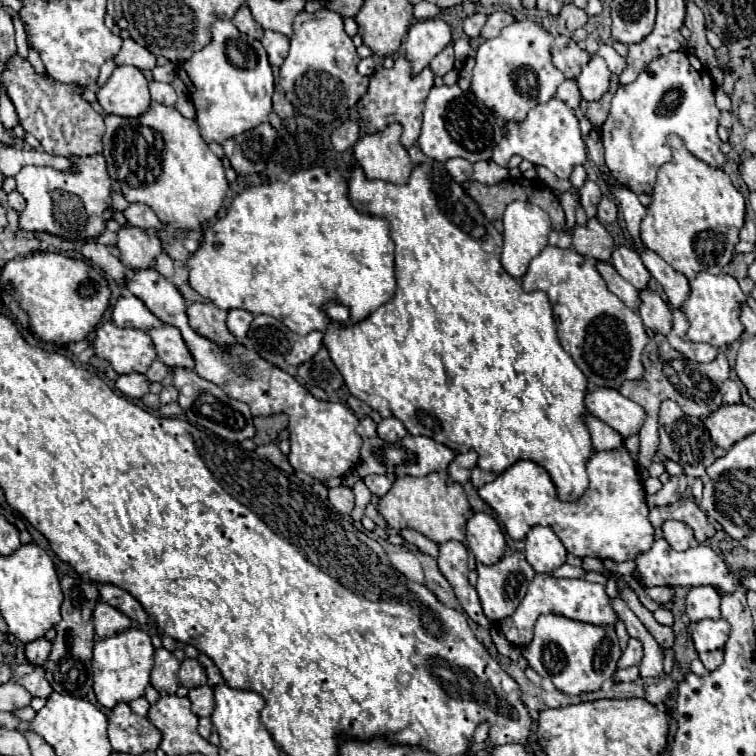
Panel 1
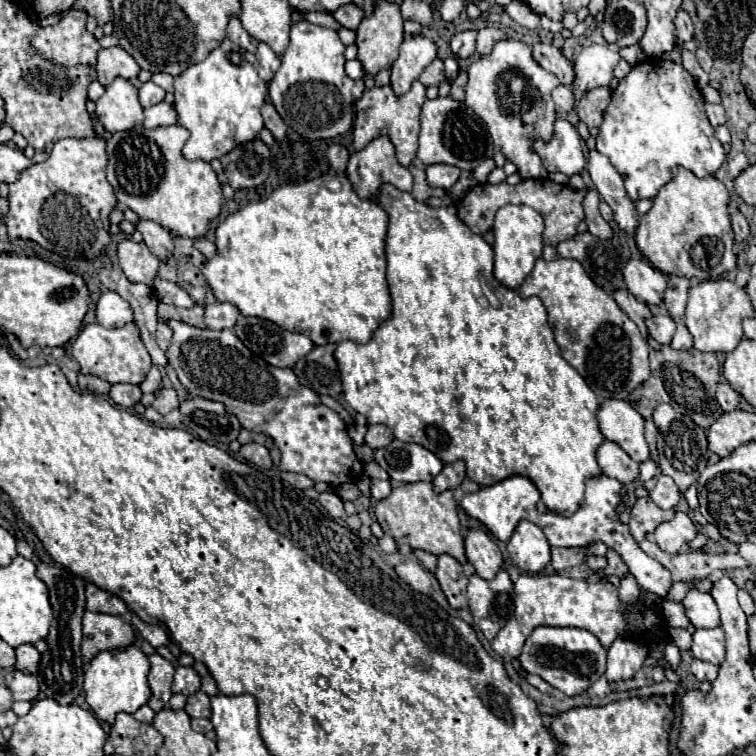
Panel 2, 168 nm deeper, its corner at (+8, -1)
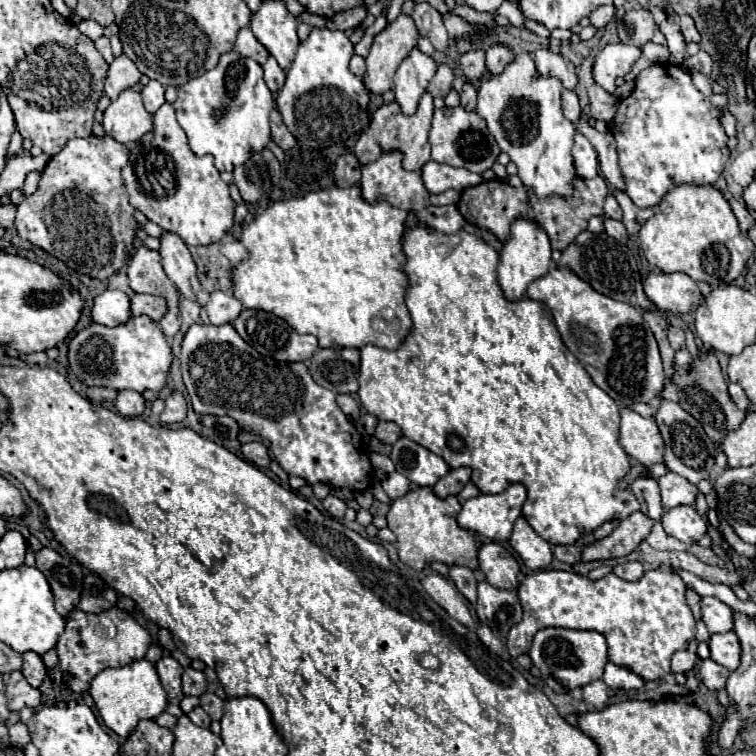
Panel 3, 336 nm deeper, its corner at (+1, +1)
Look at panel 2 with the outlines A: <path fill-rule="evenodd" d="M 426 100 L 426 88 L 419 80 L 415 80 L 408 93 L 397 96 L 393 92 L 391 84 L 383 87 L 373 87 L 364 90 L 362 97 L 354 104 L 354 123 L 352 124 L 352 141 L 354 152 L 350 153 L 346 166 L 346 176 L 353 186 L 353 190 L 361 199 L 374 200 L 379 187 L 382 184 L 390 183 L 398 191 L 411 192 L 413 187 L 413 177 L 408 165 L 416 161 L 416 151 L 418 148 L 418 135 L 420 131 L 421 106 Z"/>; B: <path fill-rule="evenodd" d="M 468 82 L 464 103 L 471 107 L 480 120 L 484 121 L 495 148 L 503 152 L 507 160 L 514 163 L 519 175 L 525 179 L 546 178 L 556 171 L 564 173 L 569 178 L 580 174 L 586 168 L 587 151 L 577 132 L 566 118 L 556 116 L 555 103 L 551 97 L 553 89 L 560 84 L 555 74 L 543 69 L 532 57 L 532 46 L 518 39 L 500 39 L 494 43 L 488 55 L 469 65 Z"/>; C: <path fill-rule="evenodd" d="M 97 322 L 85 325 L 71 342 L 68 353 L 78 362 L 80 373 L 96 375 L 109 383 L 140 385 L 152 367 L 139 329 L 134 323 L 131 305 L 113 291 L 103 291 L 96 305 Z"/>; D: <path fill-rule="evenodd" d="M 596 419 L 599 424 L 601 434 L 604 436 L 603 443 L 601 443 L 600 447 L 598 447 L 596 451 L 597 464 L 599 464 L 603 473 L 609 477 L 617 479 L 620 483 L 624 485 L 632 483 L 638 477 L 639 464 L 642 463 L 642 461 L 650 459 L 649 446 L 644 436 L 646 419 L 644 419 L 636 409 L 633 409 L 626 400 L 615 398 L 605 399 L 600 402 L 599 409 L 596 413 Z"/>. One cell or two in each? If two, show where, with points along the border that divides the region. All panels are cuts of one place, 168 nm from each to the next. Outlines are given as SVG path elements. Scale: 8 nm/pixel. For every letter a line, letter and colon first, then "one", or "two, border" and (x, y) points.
A: two, border (355, 150), (361, 148), (376, 136), (386, 134), (394, 147), (396, 158), (407, 167)
B: two, border (556, 116), (551, 135), (547, 139), (536, 137), (530, 143), (530, 148), (548, 173)
C: two, border (97, 322), (106, 327), (120, 327), (127, 322), (133, 322)
D: two, border (604, 438), (606, 437), (616, 442), (638, 464)

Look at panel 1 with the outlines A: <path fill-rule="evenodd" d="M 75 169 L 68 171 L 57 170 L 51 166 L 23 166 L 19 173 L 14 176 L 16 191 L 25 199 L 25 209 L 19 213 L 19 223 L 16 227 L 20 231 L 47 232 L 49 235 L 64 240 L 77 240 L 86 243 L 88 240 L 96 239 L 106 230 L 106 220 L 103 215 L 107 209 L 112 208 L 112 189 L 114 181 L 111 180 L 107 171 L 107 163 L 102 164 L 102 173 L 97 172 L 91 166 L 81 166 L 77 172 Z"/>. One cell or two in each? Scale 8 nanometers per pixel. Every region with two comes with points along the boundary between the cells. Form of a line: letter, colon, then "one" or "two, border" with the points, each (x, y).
A: one

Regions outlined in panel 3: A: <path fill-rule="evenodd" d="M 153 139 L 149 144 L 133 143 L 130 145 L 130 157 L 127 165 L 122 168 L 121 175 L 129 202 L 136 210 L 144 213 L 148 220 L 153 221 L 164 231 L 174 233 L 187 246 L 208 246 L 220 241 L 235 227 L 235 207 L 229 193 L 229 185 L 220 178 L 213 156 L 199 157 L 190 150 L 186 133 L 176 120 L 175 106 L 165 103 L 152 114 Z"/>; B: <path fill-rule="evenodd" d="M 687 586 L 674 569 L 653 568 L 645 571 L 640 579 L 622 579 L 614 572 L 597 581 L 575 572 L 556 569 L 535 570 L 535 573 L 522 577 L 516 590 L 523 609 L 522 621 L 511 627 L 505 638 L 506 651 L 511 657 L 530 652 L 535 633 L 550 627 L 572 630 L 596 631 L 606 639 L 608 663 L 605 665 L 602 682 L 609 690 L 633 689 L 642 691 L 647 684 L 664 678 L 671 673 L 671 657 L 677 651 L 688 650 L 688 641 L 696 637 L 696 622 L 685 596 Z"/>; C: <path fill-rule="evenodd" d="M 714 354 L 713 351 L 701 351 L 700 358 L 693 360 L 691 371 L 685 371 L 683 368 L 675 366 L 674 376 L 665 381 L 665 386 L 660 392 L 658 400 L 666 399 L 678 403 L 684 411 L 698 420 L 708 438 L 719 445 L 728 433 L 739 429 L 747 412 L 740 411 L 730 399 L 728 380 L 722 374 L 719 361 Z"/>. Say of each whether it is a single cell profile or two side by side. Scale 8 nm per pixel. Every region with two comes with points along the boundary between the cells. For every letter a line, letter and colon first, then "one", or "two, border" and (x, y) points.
A: one
B: two, border (609, 659), (611, 662), (628, 667), (647, 683)
C: one

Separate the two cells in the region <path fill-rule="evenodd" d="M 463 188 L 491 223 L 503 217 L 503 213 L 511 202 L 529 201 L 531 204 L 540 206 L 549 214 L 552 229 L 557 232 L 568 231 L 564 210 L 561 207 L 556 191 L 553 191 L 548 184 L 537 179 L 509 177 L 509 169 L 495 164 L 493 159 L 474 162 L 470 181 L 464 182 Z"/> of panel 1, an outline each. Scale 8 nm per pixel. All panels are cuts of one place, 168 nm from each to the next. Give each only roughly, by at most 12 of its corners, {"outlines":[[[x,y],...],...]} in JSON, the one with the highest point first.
{"outlines":[[[491,160],[473,163],[470,181],[494,186],[509,169]],[[507,177],[463,188],[491,223],[511,202],[529,201],[568,231],[556,191],[537,179]]]}

